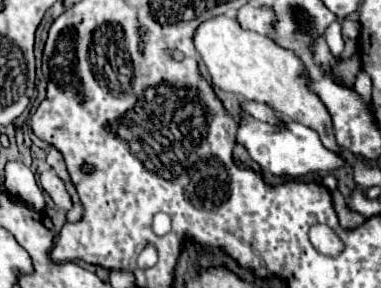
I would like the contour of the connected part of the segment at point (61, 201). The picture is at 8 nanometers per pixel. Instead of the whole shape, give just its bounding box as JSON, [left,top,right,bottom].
[39,169,71,211]

